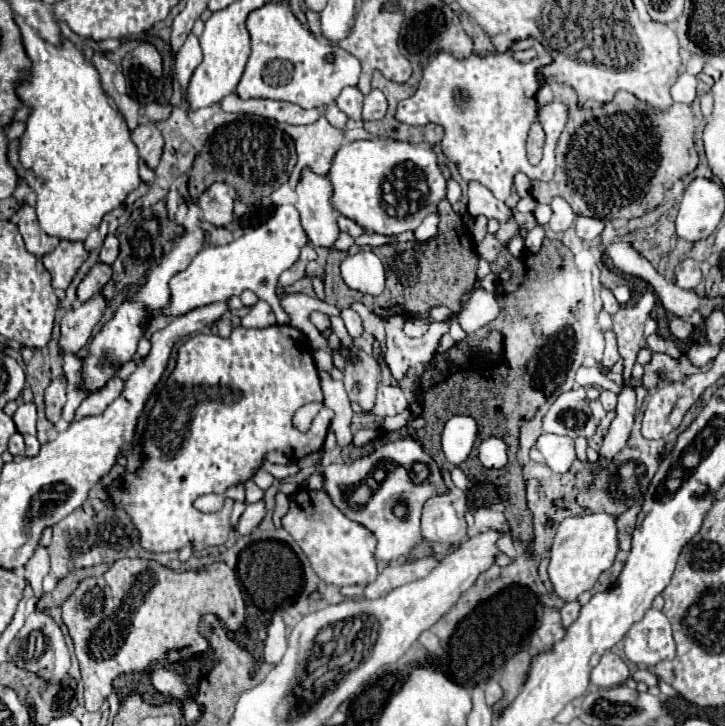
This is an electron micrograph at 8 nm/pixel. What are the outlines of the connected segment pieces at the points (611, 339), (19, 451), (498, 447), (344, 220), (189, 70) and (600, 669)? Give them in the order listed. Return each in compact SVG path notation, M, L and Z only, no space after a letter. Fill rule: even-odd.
M608 331L608 333L606 333L606 349L604 349L604 357L602 357L600 365L602 365L606 371L610 371L612 365L614 365L618 359L620 359L620 355L618 355L618 349L616 349L616 335L614 335L612 331Z
M14 433L8 441L8 451L14 455L14 457L24 457L24 439L20 433Z
M490 437L480 443L480 461L490 469L502 469L508 463L506 443L498 437Z
M340 217L338 225L340 225L340 231L350 233L352 237L358 237L358 235L366 233L366 229L364 229L364 227L360 227L356 221L352 221L352 219L348 219L348 217Z
M190 35L182 45L182 49L176 53L176 69L174 69L178 83L182 87L182 105L186 105L186 87L200 61L202 61L202 51L200 51L198 37Z
M604 653L600 663L592 669L590 683L602 689L610 689L616 685L622 685L630 677L628 665L614 653Z

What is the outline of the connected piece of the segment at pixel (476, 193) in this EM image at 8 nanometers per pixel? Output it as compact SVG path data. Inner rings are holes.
M470 181L468 185L470 185L468 187L470 215L474 215L474 217L484 215L488 219L496 219L498 223L506 223L510 219L510 209L506 207L506 203L492 197L492 193L488 189L484 189L484 185L480 185L478 181Z

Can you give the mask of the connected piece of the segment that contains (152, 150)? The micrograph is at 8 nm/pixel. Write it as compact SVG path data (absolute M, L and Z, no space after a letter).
M154 123L138 125L132 131L132 141L138 147L138 155L142 159L146 159L148 167L154 169L162 157L162 149L164 149L164 139L162 139L162 133L158 131L158 127Z

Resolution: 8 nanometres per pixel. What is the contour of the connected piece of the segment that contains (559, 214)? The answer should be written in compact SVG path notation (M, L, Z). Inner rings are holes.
M556 197L552 201L552 219L548 223L550 229L552 231L566 231L574 223L574 219L576 219L576 215L574 215L572 207L564 199Z

